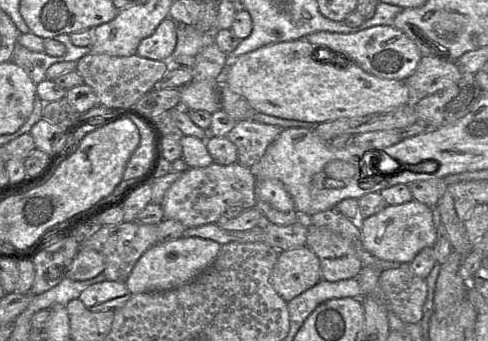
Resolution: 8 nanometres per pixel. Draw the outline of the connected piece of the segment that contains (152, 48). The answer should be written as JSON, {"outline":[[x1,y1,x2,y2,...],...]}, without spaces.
{"outline":[[165,18,149,37,144,38,137,47,136,54,159,61,169,61,177,43,176,22]]}

